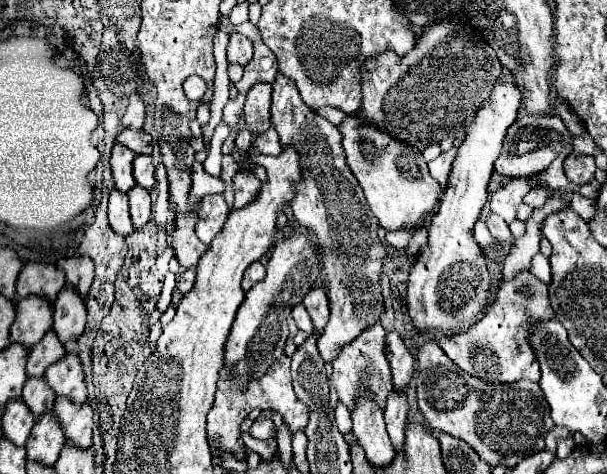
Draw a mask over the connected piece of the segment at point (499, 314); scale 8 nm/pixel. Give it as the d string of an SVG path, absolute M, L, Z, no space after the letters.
M520 273L512 281L502 281L496 301L488 305L482 321L472 325L470 331L442 337L438 345L442 351L466 373L486 383L514 383L520 379L538 381L540 367L528 345L528 325L534 319L550 319L554 315L548 299L548 285L538 281L532 273Z

